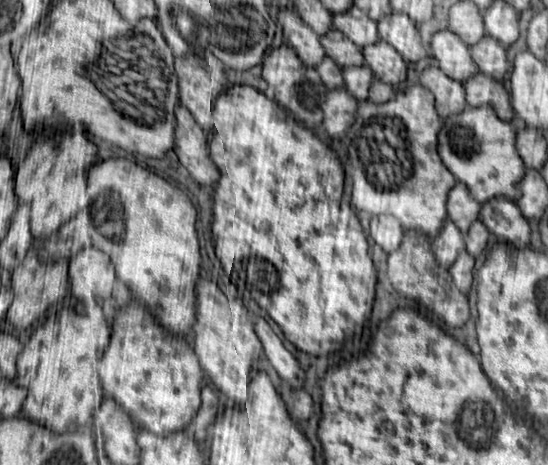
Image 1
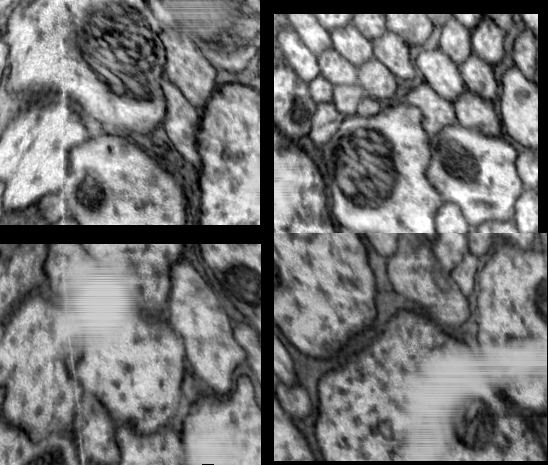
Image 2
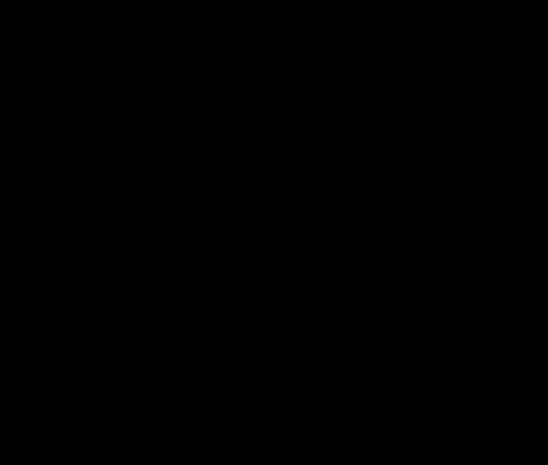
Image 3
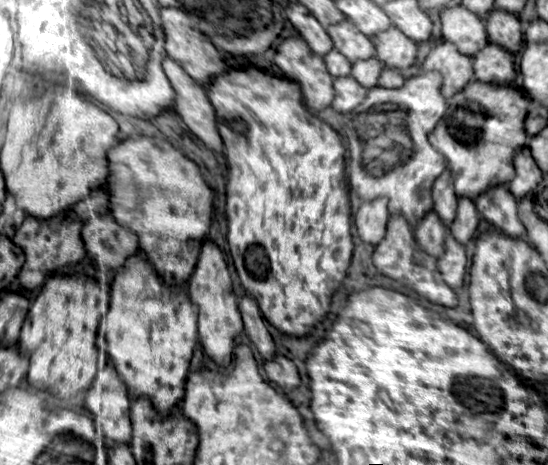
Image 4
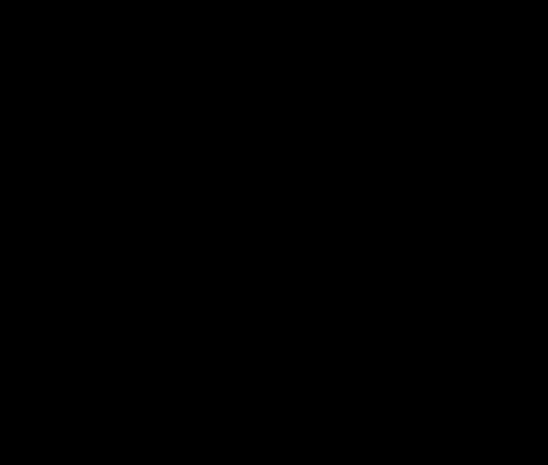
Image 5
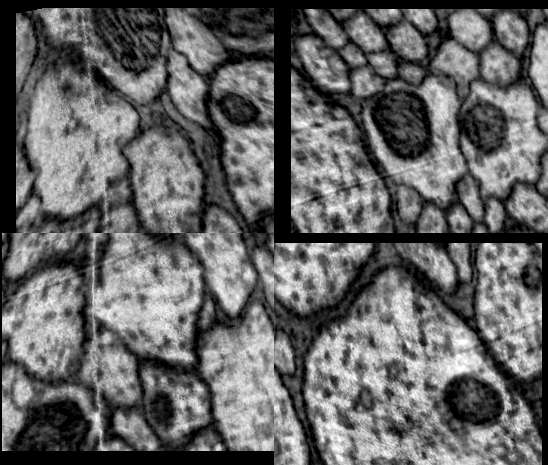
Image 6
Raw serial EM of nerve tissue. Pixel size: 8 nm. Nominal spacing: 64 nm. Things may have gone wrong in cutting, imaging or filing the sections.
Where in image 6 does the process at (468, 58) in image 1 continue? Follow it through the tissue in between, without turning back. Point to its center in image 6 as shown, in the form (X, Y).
(469, 26)

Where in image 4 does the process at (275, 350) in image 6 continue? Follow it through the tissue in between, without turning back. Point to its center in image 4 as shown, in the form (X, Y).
(282, 371)

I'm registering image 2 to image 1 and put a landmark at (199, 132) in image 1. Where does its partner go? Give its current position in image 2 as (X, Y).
(191, 117)

